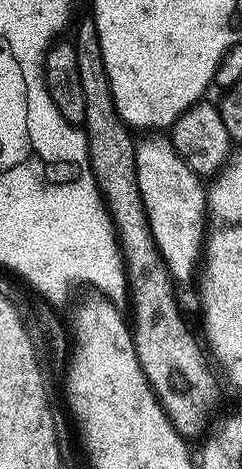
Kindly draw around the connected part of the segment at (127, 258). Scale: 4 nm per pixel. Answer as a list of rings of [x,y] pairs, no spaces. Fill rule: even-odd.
[[[87,19],[80,23],[73,44],[77,55],[77,72],[81,74],[81,92],[85,95],[82,128],[87,135],[89,163],[123,256],[137,359],[147,382],[151,384],[155,398],[159,400],[159,406],[167,412],[167,417],[179,436],[184,439],[199,437],[207,425],[207,416],[219,409],[219,385],[207,366],[209,357],[204,346],[201,341],[199,346],[198,339],[191,334],[190,327],[179,314],[179,301],[175,298],[176,282],[151,234],[141,191],[137,187],[136,138],[117,111],[94,20]]]

